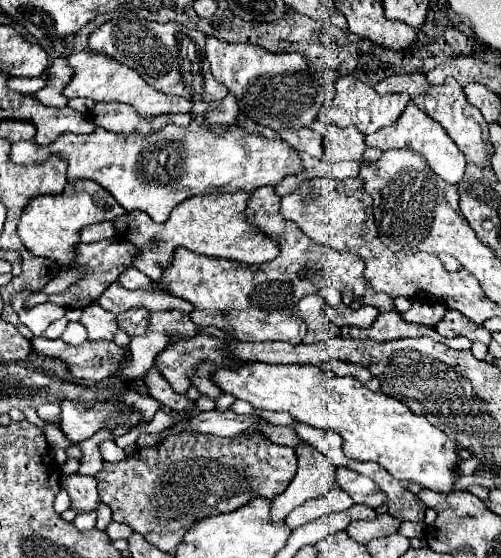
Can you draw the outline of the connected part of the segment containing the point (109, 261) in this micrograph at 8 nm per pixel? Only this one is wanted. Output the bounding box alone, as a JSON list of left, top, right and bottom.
[49,237,135,309]

